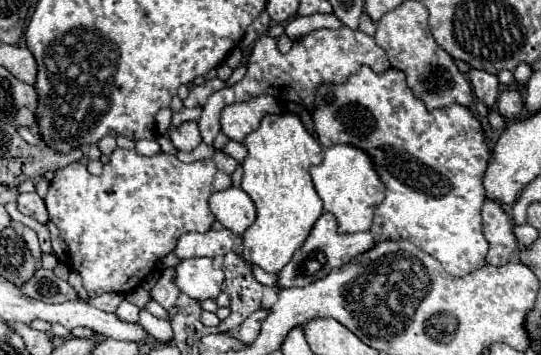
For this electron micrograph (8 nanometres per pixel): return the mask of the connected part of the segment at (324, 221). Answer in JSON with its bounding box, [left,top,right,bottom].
[278,213,374,287]

